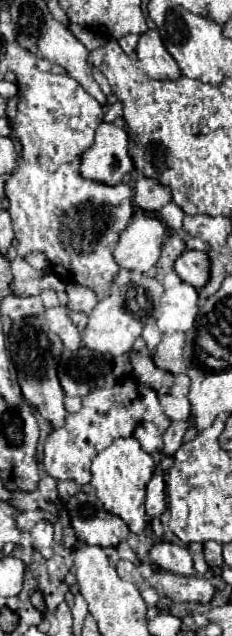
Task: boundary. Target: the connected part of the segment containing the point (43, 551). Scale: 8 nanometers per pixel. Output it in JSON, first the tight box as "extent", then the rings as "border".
{"extent":[30,521,54,559],"border":[[[40,521],[30,531],[30,543],[32,547],[46,559],[52,557],[52,545],[54,545],[54,531],[50,521]]]}

